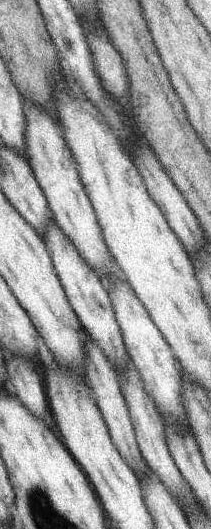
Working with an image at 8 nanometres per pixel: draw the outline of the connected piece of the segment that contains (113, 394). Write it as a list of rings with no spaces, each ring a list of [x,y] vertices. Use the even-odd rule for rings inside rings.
[[[88,335],[84,347],[86,348],[84,375],[86,376],[86,381],[90,387],[92,396],[94,397],[95,403],[99,406],[101,415],[107,424],[113,445],[119,450],[123,459],[134,469],[134,473],[137,474],[140,479],[149,467],[147,467],[146,461],[140,452],[128,407],[121,393],[121,386],[115,365],[108,360],[105,352],[100,347],[97,347],[95,341]]]

